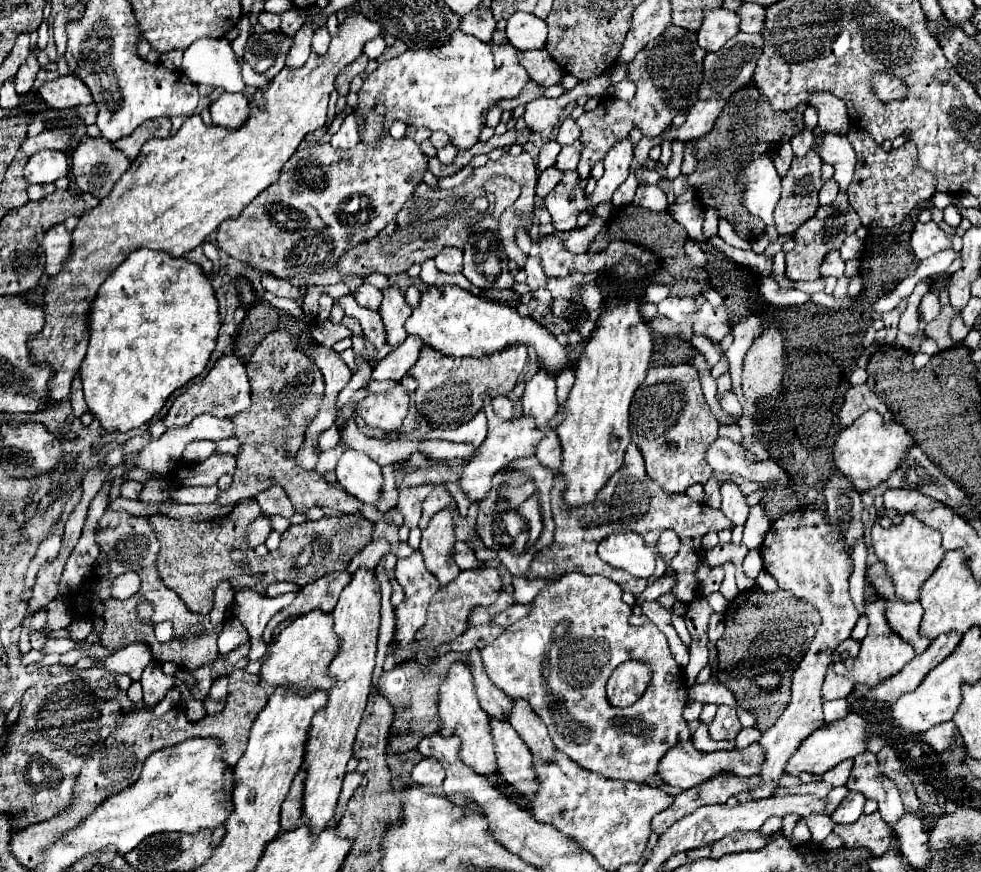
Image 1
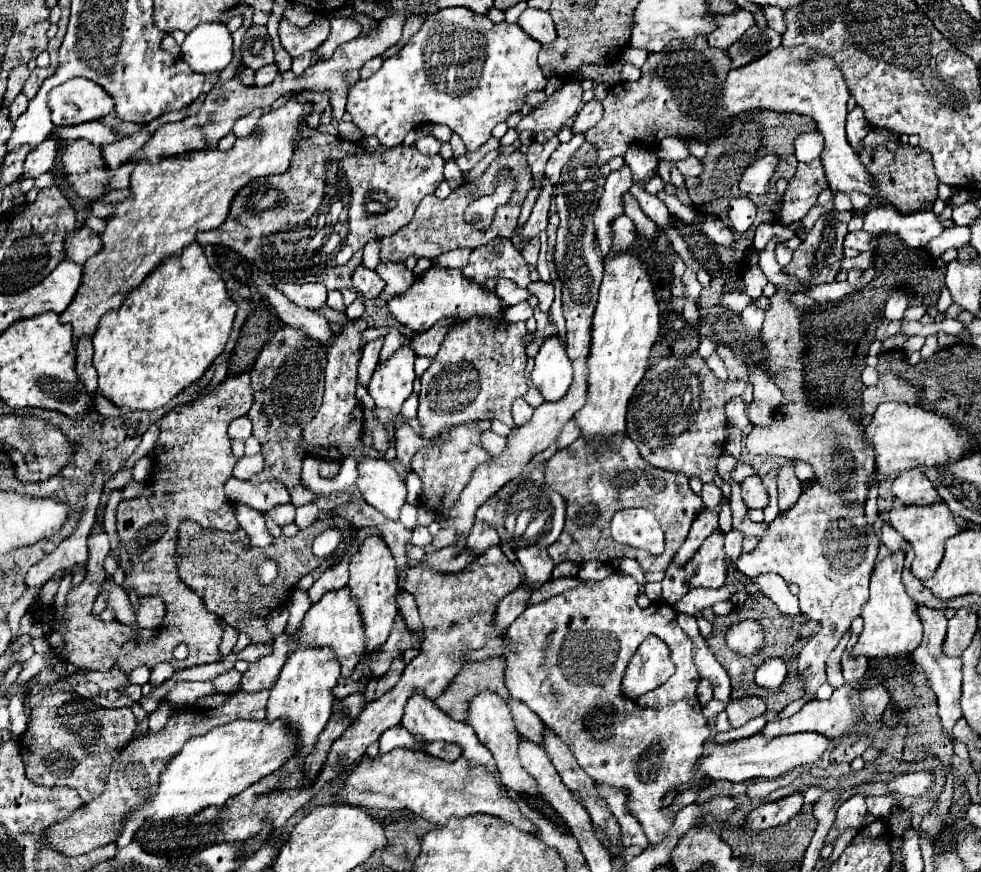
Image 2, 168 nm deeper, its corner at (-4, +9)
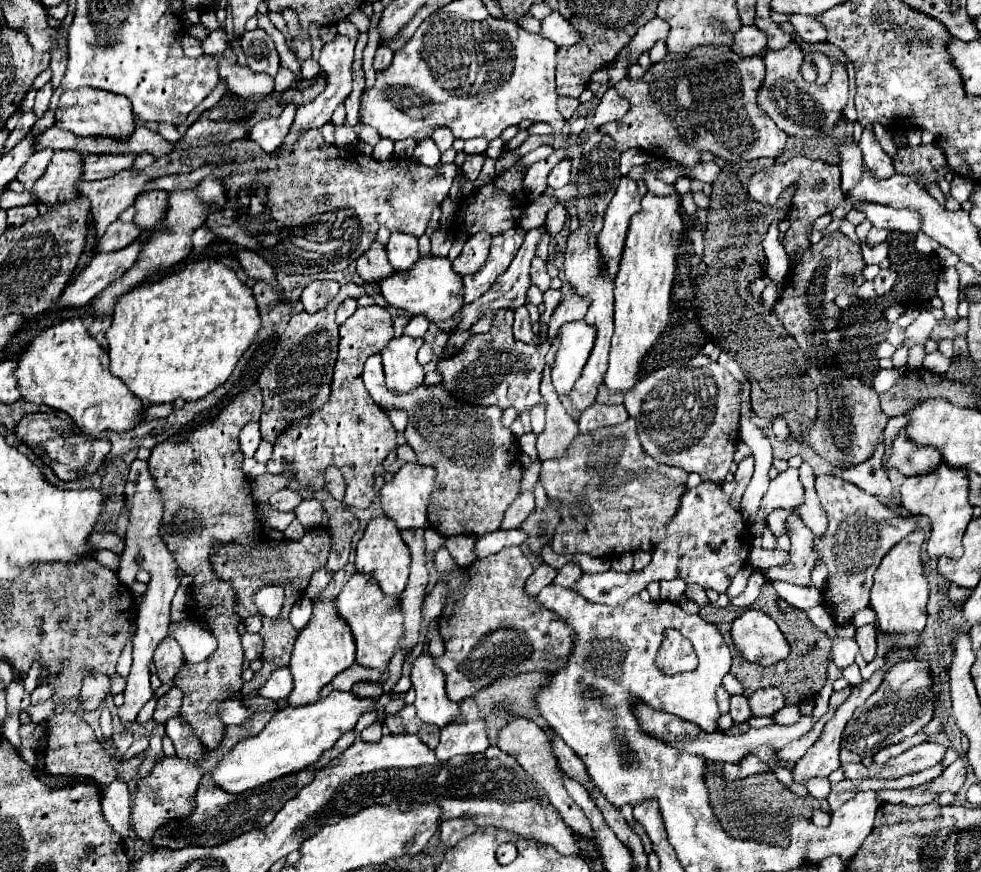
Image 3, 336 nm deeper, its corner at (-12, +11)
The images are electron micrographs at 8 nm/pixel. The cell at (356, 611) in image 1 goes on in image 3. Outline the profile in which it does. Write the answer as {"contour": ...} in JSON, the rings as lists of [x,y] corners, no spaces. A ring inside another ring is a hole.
{"contour":[[[389,517],[371,519],[371,523],[367,525],[367,529],[357,545],[357,553],[355,553],[357,571],[363,575],[369,575],[371,581],[377,583],[385,595],[395,595],[395,599],[399,601],[403,597],[403,591],[407,585],[409,563],[411,563],[411,555],[409,555],[407,545],[399,537],[399,529],[397,529],[395,521],[389,521]]]}

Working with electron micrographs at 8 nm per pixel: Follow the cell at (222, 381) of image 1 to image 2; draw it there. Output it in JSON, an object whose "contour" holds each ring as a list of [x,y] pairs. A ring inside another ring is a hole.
{"contour":[[[241,373],[237,377],[231,377],[227,381],[223,381],[221,385],[215,387],[215,391],[211,391],[209,395],[181,405],[177,409],[173,409],[171,413],[167,413],[157,425],[161,429],[155,447],[161,447],[163,453],[159,457],[153,459],[153,477],[147,483],[145,491],[129,501],[121,501],[117,507],[117,533],[123,539],[129,555],[131,555],[131,577],[125,577],[125,591],[131,593],[135,591],[139,597],[143,595],[159,595],[165,605],[167,605],[167,613],[163,619],[163,625],[157,633],[157,639],[149,645],[149,643],[135,643],[133,647],[119,647],[119,657],[117,657],[117,665],[121,671],[133,671],[139,665],[147,665],[147,667],[155,667],[161,661],[167,661],[173,665],[175,671],[187,669],[187,667],[195,667],[195,665],[205,665],[205,663],[213,663],[221,659],[219,653],[219,643],[221,643],[221,635],[223,635],[223,627],[219,623],[219,617],[209,613],[205,609],[203,599],[189,589],[181,577],[177,575],[177,531],[181,521],[189,519],[189,521],[197,521],[201,523],[201,527],[209,527],[209,529],[219,529],[219,531],[237,531],[239,529],[239,521],[235,517],[235,503],[225,495],[223,491],[223,483],[227,479],[233,477],[233,467],[237,463],[237,459],[231,453],[231,441],[227,435],[227,427],[233,421],[233,417],[243,417],[247,415],[247,411],[253,405],[253,391],[251,391],[251,381],[247,373]],[[185,643],[189,647],[189,655],[183,661],[177,661],[173,657],[173,649]]]}

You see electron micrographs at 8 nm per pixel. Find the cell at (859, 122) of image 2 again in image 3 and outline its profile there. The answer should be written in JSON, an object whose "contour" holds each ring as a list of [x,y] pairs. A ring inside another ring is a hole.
{"contour":[[[867,125],[861,133],[861,139],[859,139],[859,149],[863,153],[863,161],[865,165],[877,175],[877,177],[891,177],[895,173],[893,169],[893,163],[891,163],[891,157],[885,155],[875,139],[875,133],[873,133],[873,125]]]}

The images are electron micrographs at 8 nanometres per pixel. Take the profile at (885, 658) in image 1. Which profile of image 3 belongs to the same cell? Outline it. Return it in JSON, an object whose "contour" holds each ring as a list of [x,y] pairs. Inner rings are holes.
{"contour":[[[923,531],[909,533],[883,557],[875,573],[875,583],[871,589],[871,609],[877,615],[877,629],[881,633],[921,633],[927,625],[925,607],[927,607],[929,585],[921,565],[923,539],[925,539]]]}

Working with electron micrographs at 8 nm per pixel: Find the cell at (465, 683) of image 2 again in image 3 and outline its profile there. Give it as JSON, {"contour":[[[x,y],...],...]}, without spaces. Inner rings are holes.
{"contour":[[[533,671],[533,673],[519,673],[515,677],[501,677],[497,681],[493,681],[491,685],[483,687],[481,691],[477,691],[473,695],[477,707],[481,709],[481,717],[487,725],[487,737],[489,743],[495,743],[495,737],[501,729],[501,725],[505,725],[505,721],[509,721],[509,717],[519,715],[519,717],[529,717],[531,721],[535,721],[541,729],[547,729],[547,721],[537,713],[537,707],[533,705],[533,693],[537,691],[537,685],[541,685],[541,681],[545,681],[545,673],[541,671]]]}

